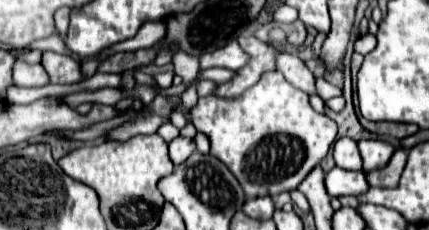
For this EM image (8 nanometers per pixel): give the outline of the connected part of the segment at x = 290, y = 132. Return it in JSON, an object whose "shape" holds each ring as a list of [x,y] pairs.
{"shape":[[[278,70],[264,72],[254,86],[244,90],[244,94],[236,98],[198,98],[190,114],[196,130],[204,132],[210,138],[210,154],[220,158],[228,166],[228,170],[240,182],[246,198],[276,196],[284,190],[294,190],[304,180],[308,170],[322,162],[332,142],[336,140],[336,122],[330,116],[316,112],[308,102],[308,94],[294,88]]]}

